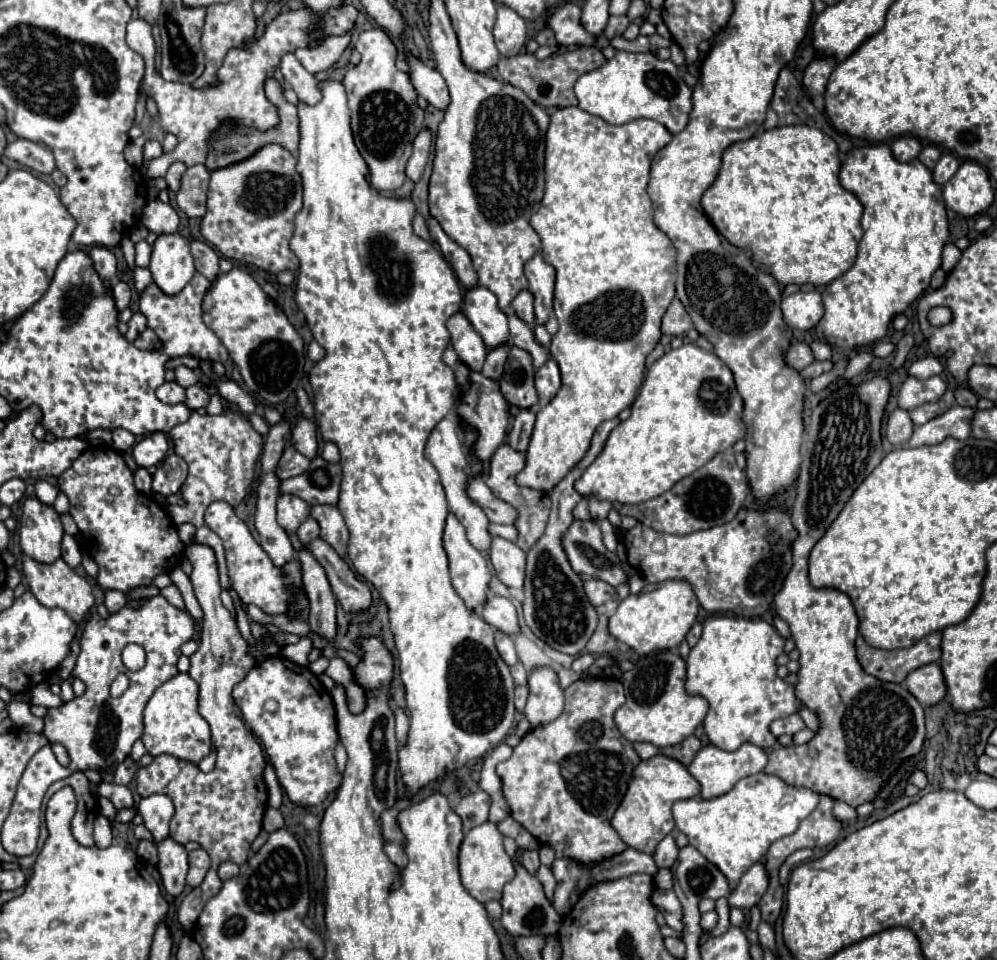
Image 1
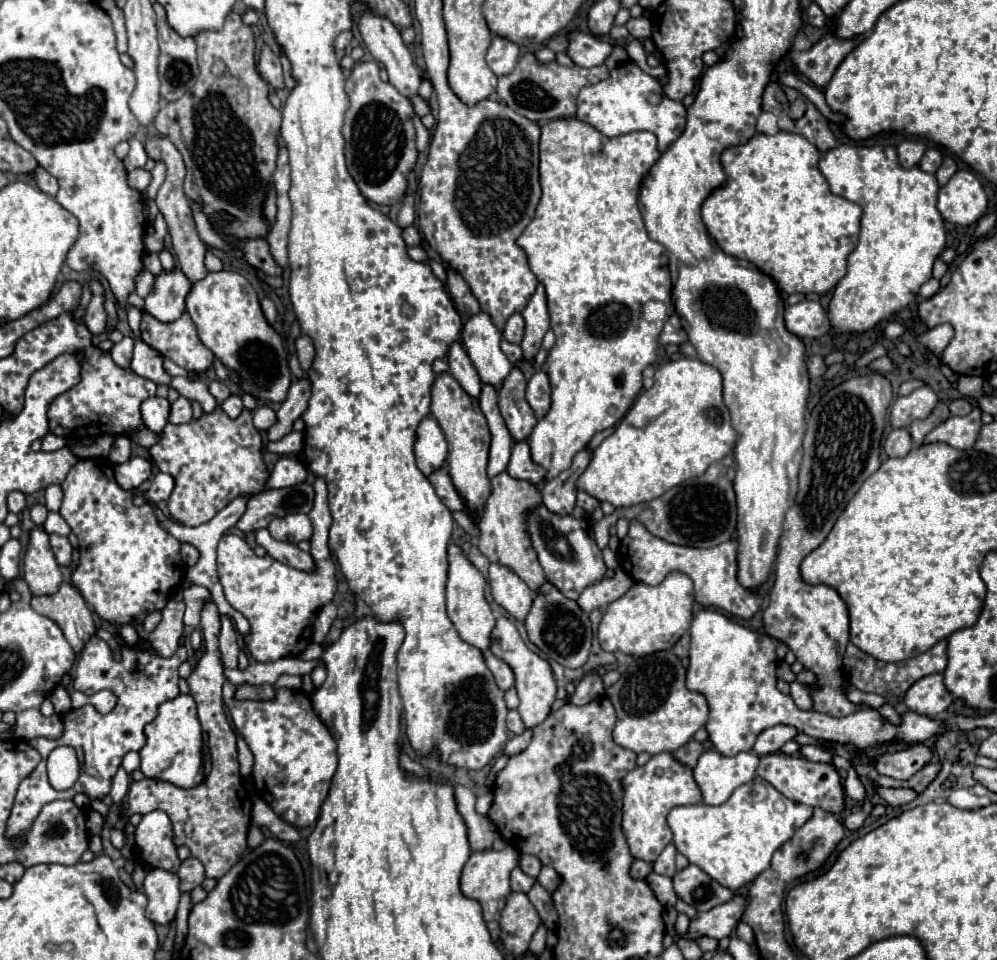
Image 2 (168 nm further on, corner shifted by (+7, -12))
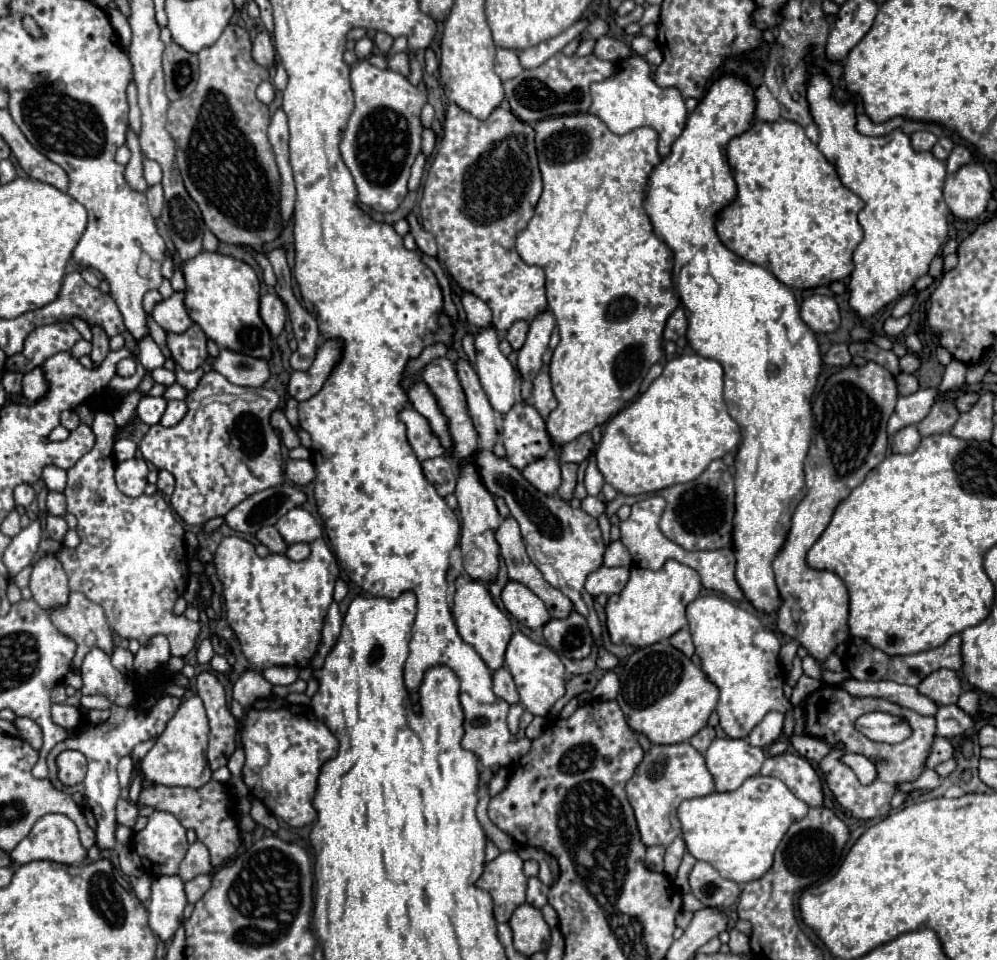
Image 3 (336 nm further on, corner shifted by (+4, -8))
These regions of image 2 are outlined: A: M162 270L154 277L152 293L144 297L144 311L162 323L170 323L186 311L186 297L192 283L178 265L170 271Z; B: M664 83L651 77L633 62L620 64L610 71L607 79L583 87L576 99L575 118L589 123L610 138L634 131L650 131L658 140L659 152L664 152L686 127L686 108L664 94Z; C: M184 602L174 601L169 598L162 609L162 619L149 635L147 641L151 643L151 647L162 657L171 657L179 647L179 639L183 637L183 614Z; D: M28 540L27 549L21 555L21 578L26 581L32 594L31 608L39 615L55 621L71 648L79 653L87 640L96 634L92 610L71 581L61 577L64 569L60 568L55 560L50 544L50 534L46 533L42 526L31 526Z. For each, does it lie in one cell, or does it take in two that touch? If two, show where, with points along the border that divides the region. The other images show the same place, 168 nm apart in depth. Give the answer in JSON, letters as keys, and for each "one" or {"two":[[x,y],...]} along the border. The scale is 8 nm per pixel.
{"A":"one","B":"one","C":"one","D":{"two":[[65,580],[51,594],[32,595]]}}

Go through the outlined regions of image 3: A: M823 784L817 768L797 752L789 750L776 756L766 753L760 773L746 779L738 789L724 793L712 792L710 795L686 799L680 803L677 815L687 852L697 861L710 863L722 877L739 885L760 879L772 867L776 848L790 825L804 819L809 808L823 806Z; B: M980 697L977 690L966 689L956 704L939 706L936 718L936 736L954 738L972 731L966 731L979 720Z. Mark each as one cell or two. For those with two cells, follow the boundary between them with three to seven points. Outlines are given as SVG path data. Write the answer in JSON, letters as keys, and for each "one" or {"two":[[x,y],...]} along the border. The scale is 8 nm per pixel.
{"A":{"two":[[759,774],[779,778],[807,804],[808,808]]},"B":{"two":[[956,704],[967,714],[977,716]]}}

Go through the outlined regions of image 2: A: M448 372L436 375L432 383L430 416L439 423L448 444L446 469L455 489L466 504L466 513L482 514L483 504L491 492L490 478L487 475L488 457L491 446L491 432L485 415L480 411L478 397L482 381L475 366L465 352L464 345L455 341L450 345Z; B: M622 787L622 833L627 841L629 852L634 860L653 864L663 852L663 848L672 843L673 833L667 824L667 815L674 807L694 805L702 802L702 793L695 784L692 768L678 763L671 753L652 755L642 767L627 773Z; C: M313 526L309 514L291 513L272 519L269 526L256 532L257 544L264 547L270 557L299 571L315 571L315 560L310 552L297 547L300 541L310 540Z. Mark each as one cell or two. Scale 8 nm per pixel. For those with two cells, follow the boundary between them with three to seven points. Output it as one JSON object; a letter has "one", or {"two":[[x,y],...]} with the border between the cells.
{"A":{"two":[[448,371],[468,394],[477,398]]},"B":"one","C":{"two":[[267,528],[274,538],[293,542],[296,545]]}}

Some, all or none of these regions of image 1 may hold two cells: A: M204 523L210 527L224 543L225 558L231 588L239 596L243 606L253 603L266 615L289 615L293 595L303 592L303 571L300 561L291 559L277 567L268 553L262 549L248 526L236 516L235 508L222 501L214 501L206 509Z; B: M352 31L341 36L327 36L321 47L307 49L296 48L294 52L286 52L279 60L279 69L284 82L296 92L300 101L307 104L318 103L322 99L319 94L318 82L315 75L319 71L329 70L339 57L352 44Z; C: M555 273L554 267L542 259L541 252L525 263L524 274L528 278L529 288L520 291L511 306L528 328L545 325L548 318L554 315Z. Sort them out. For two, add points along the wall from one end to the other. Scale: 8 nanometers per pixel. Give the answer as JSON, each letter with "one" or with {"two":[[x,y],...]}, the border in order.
{"A":"one","B":{"two":[[293,52],[294,57],[313,74]]},"C":{"two":[[526,290],[533,297],[533,313],[536,324]]}}

